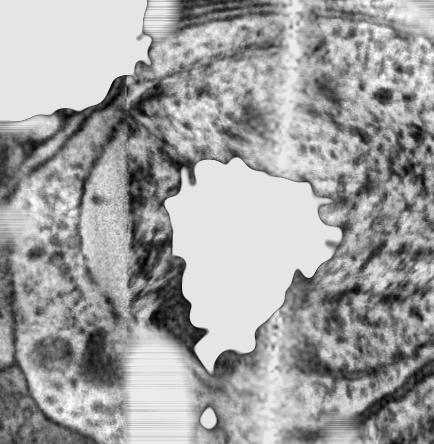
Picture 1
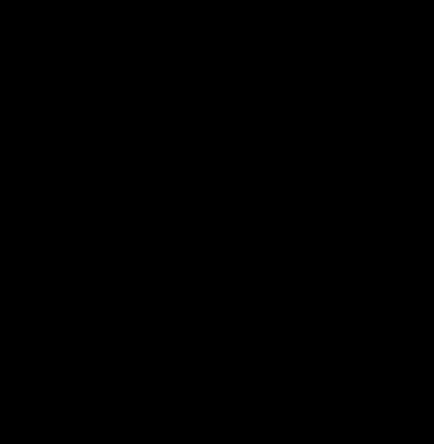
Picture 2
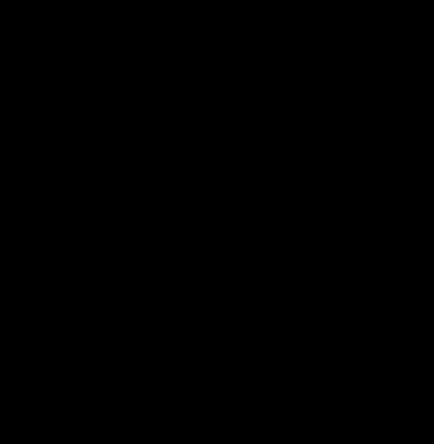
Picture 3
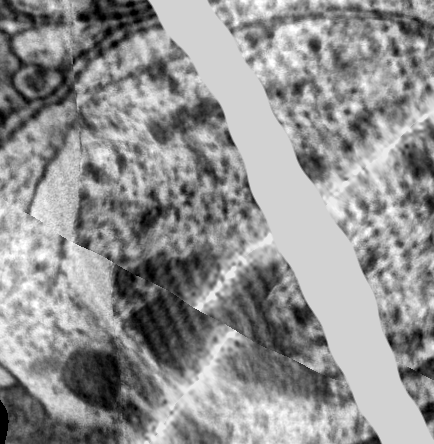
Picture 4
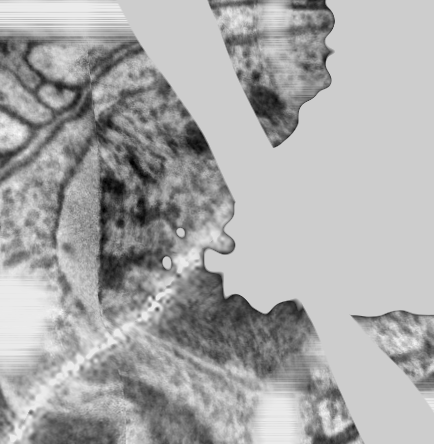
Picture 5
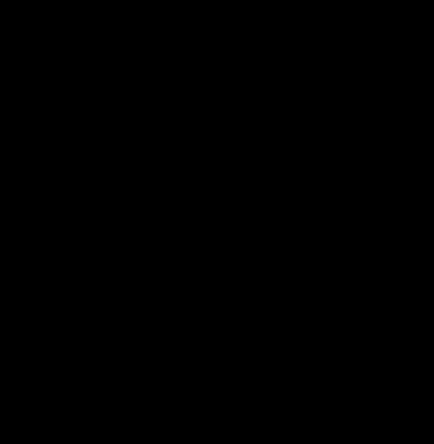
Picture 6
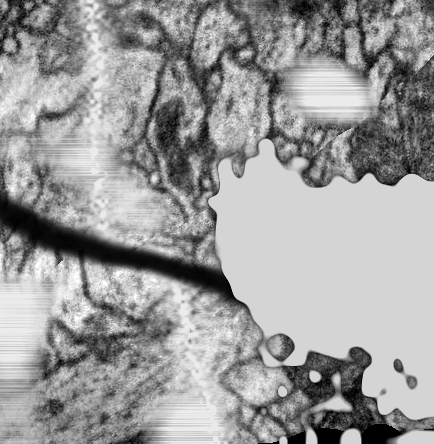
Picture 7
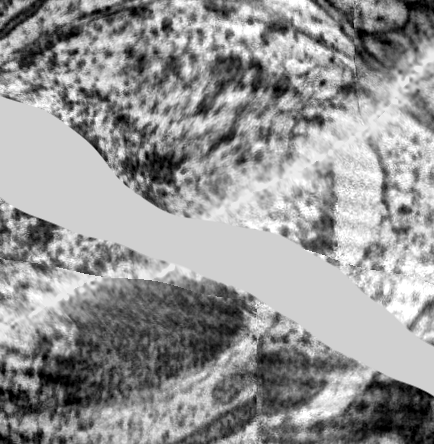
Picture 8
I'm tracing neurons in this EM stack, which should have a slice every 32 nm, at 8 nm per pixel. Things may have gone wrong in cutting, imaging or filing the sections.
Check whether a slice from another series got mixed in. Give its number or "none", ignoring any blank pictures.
7

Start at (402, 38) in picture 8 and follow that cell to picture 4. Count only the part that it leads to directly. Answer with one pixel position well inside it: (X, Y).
(32, 82)

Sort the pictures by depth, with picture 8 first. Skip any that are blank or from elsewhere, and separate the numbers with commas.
8, 4, 5, 1

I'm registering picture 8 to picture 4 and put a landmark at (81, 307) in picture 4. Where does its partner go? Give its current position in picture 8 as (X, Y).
(368, 256)

